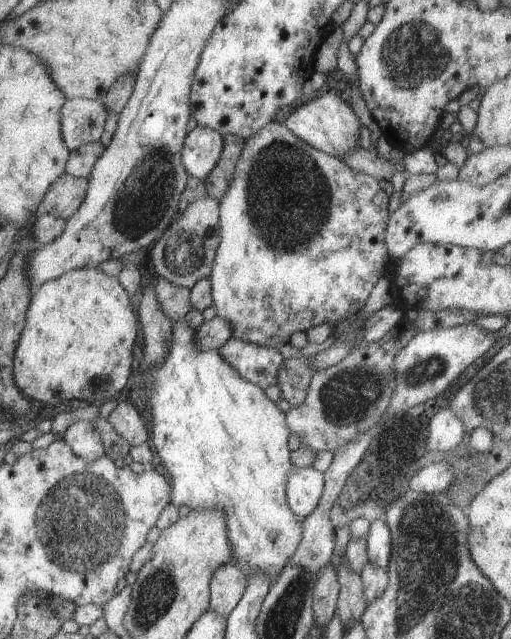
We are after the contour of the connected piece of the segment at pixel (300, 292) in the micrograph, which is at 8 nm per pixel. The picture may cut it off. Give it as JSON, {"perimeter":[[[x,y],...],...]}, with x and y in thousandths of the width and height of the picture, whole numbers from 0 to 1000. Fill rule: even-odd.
{"perimeter":[[[540,188],[526,189],[523,196],[515,196],[513,202],[507,202],[507,208],[499,208],[491,218],[479,219],[476,235],[468,243],[468,254],[460,258],[460,268],[452,271],[444,302],[436,302],[436,311],[429,315],[431,380],[409,433],[415,480],[425,484],[427,496],[452,505],[454,527],[483,534],[483,537],[503,537],[515,543],[546,548],[552,540],[566,535],[566,527],[573,521],[599,520],[636,505],[650,512],[659,509],[667,499],[679,499],[705,487],[716,477],[730,451],[751,430],[750,415],[765,408],[751,380],[753,358],[763,336],[761,315],[763,310],[730,277],[695,269],[659,244],[648,244],[595,224],[566,202],[560,202],[554,192]]]}

